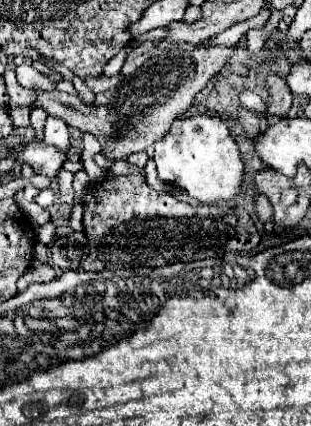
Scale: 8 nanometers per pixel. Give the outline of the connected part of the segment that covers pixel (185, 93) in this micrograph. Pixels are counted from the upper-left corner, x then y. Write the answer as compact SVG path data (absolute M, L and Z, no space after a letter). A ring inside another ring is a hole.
M243 41L233 47L213 45L193 51L175 49L157 55L155 59L143 63L143 67L139 67L135 73L123 77L115 89L97 95L97 103L93 107L84 107L77 96L69 93L45 93L45 91L37 91L37 105L33 107L43 107L49 115L63 119L67 125L93 133L103 145L101 155L109 163L115 163L127 159L137 151L147 151L147 147L151 147L157 139L161 139L169 131L171 123L191 107L193 97L205 87L205 83L215 73L221 71L221 67L231 57L233 49L241 45ZM117 127L125 127L127 135L115 135Z

